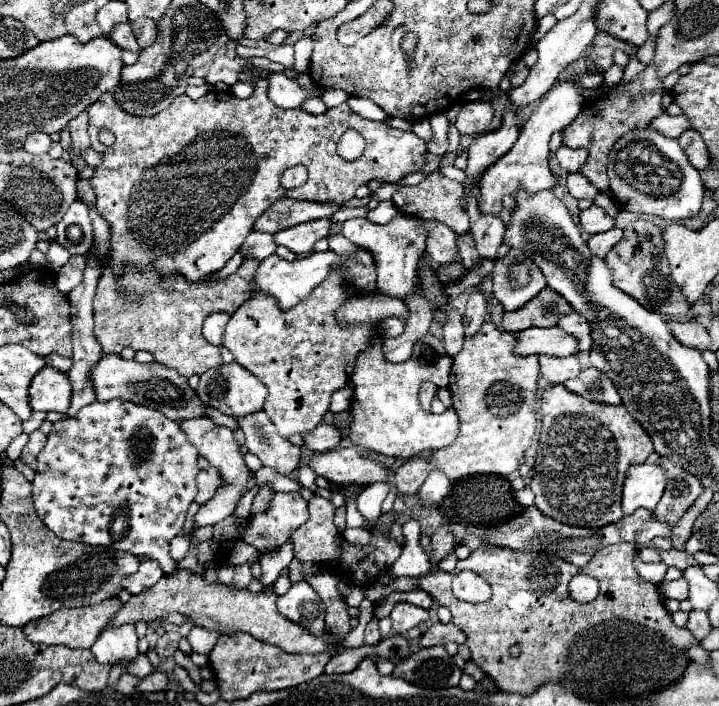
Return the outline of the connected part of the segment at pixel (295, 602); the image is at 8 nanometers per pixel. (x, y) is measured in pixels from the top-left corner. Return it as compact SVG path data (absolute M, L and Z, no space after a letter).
M294 583L286 595L278 597L276 607L286 619L310 629L312 633L324 631L324 603L308 583Z

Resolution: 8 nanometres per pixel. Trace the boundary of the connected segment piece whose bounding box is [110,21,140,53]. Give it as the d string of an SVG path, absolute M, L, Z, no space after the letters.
M126 21L126 23L118 23L112 31L110 31L110 39L122 47L122 49L130 49L130 51L140 51L138 49L138 43L136 43L136 37L132 33L132 23Z

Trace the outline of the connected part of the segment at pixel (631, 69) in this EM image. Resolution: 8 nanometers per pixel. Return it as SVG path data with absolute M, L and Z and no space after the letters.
M636 53L634 55L630 55L630 63L626 65L626 69L624 69L624 77L622 77L622 81L632 81L638 73L642 73L644 71L644 63L640 63L638 61L638 57L636 57Z

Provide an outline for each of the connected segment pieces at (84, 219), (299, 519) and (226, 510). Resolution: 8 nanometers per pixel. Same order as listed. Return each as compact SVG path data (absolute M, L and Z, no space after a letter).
M74 201L66 211L64 219L56 225L56 241L66 247L72 255L86 255L92 245L92 223L88 207L82 201Z
M276 493L272 509L252 517L244 541L256 549L282 545L308 519L308 503L300 493Z
M190 419L190 421L180 423L180 427L186 433L188 441L198 449L198 455L206 457L208 463L214 465L218 469L218 473L220 473L222 485L218 487L216 495L210 501L200 505L200 509L198 509L198 513L194 517L196 525L216 525L218 521L222 521L222 519L226 519L226 517L230 517L234 513L238 501L246 493L246 483L252 477L252 473L248 471L248 467L244 463L244 457L240 453L240 445L236 443L230 429L216 425L212 419Z

